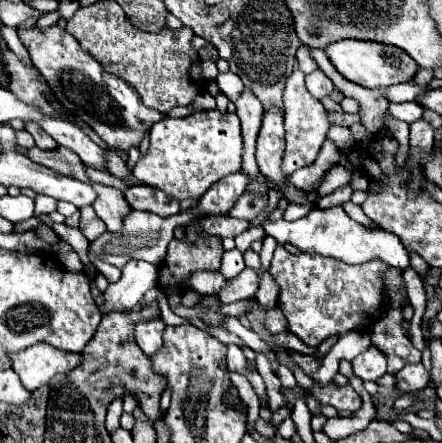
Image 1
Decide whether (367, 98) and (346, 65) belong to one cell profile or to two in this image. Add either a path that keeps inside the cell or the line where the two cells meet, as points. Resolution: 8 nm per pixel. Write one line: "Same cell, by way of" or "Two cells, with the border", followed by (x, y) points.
Two cells, with the border (324, 49), (327, 58), (329, 58), (331, 64), (333, 64), (343, 78), (346, 78), (349, 82), (359, 84), (363, 88), (379, 89), (384, 92)

